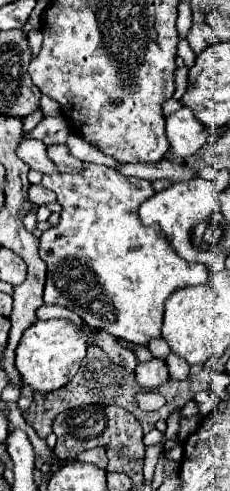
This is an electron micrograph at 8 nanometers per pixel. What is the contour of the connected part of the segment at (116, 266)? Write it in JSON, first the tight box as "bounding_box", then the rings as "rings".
{"bounding_box":[40,163,208,343],"rings":[[[86,163],[82,173],[46,173],[42,185],[52,189],[56,201],[62,205],[60,223],[40,237],[40,259],[44,259],[48,267],[44,303],[66,307],[80,315],[90,327],[100,327],[124,341],[148,343],[150,337],[160,337],[164,301],[178,289],[204,283],[208,269],[202,263],[180,259],[158,225],[146,227],[140,223],[138,207],[154,195],[150,181],[124,177],[106,165]]]}

